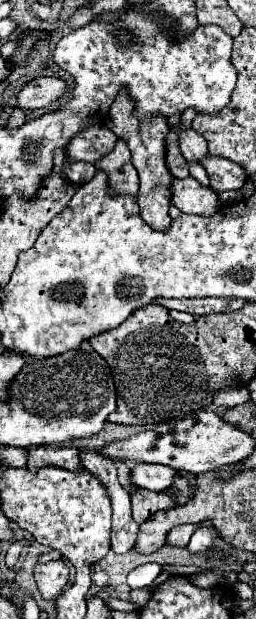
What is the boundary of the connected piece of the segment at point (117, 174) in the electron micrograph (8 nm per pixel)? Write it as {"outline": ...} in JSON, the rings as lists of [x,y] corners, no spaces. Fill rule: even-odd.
{"outline":[[[118,141],[112,153],[96,161],[96,167],[108,173],[108,189],[110,193],[122,193],[136,197],[138,193],[138,173],[130,161],[130,149],[126,141]]]}

